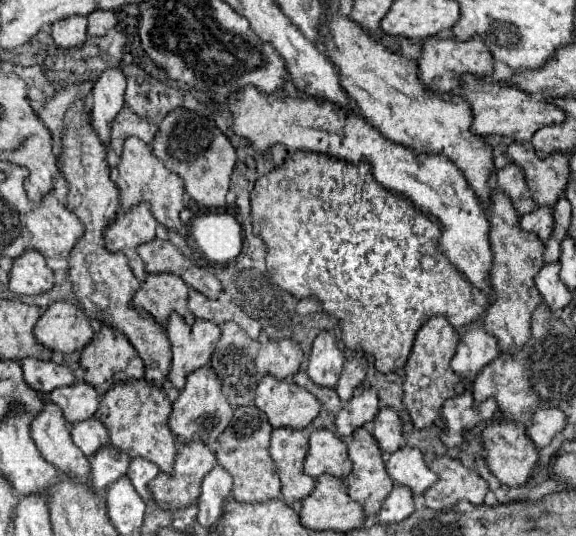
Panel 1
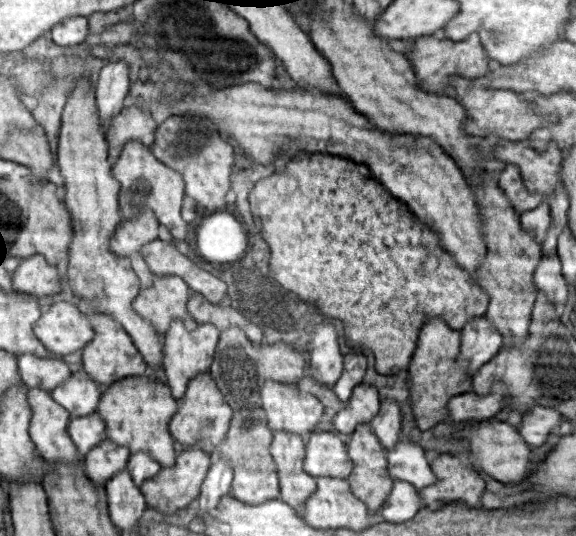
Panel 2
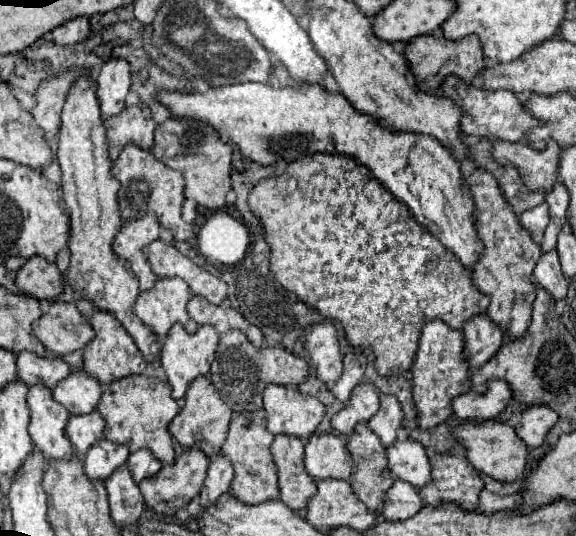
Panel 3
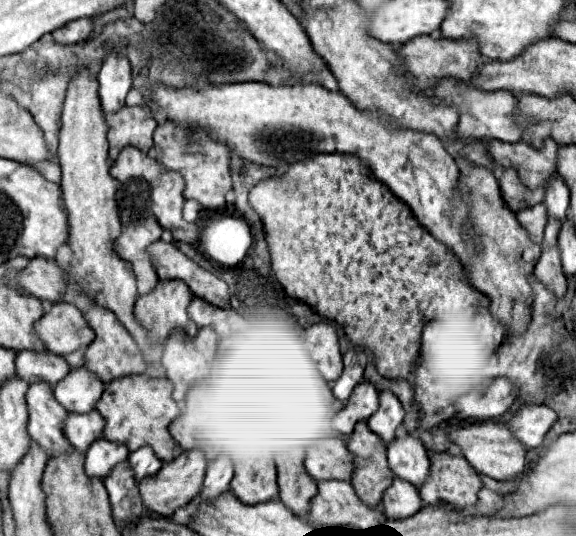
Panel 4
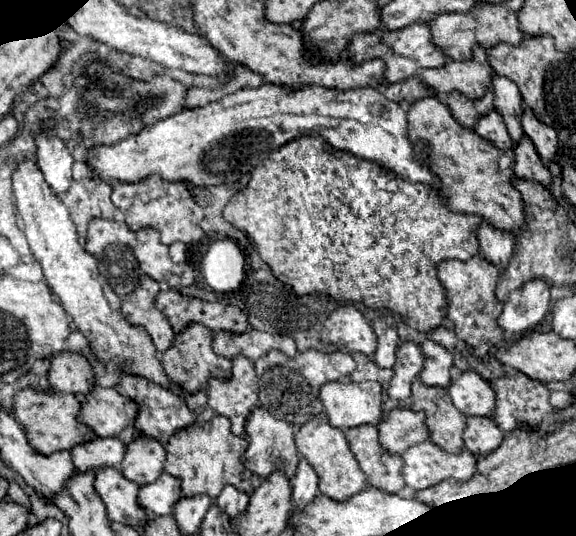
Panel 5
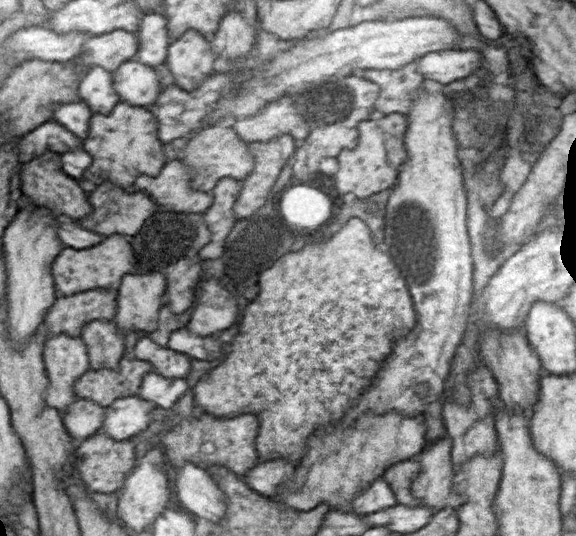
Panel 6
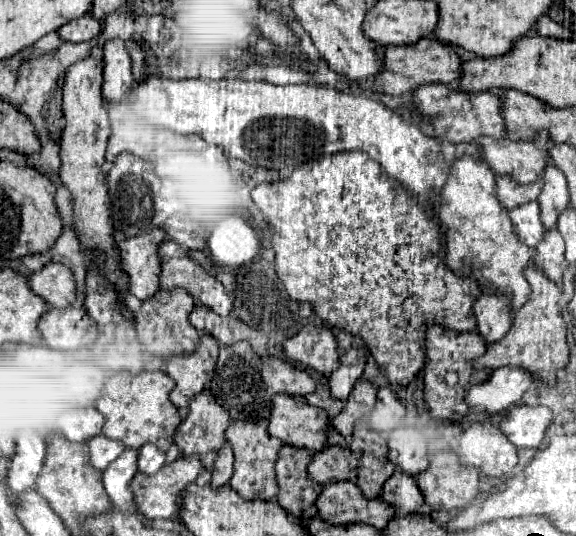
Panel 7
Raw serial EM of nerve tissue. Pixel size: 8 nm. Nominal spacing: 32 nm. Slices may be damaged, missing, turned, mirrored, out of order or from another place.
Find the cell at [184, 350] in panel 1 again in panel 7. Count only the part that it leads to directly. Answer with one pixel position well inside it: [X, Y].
[193, 372]

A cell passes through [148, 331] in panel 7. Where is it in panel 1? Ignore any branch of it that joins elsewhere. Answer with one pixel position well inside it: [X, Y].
[161, 294]

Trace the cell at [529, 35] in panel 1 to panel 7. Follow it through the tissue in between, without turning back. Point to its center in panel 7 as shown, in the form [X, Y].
[484, 10]

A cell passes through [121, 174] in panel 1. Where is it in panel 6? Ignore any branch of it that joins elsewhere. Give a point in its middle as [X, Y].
[332, 112]

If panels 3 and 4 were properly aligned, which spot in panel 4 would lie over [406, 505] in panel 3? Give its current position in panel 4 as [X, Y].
[406, 505]

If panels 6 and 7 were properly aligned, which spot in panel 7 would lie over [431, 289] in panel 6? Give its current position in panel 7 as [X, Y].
[333, 131]

